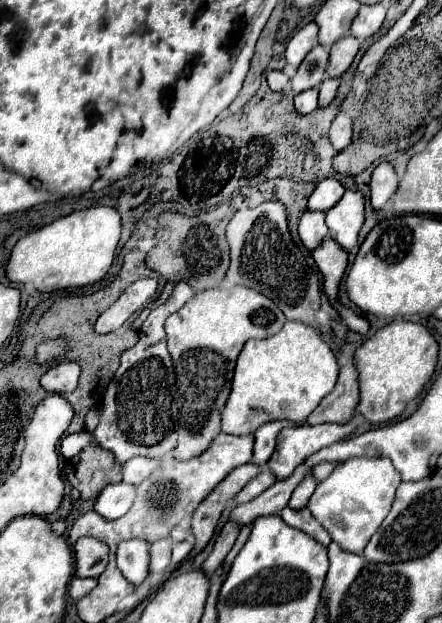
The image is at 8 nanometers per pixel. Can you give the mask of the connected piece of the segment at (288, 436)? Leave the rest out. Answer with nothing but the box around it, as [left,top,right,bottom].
[268,423,354,479]

